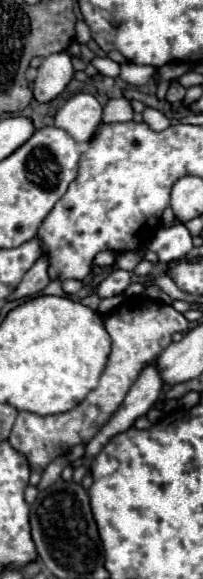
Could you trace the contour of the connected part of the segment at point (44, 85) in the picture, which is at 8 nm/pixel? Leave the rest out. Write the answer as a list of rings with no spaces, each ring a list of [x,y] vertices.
[[[58,52],[44,58],[44,62],[38,68],[38,76],[34,80],[34,98],[40,104],[52,102],[58,94],[62,94],[72,76],[74,70],[68,52]]]

